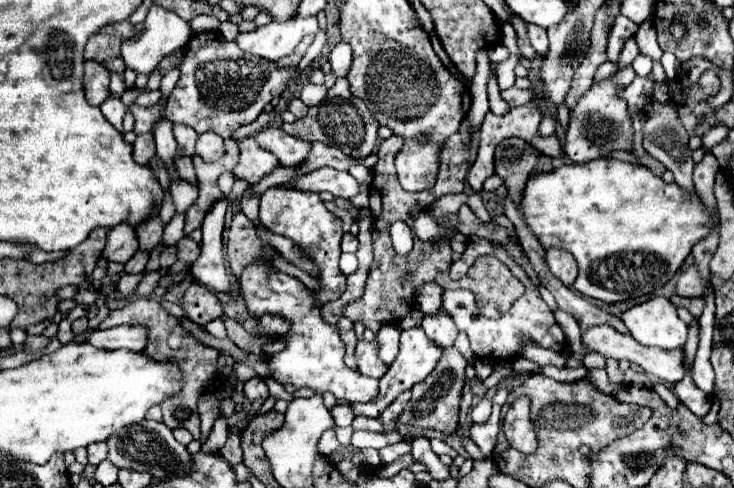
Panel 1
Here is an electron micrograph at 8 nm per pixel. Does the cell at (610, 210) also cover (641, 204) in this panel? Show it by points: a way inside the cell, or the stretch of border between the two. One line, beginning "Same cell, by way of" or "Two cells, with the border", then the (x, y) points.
Same cell, by way of (625, 214)

